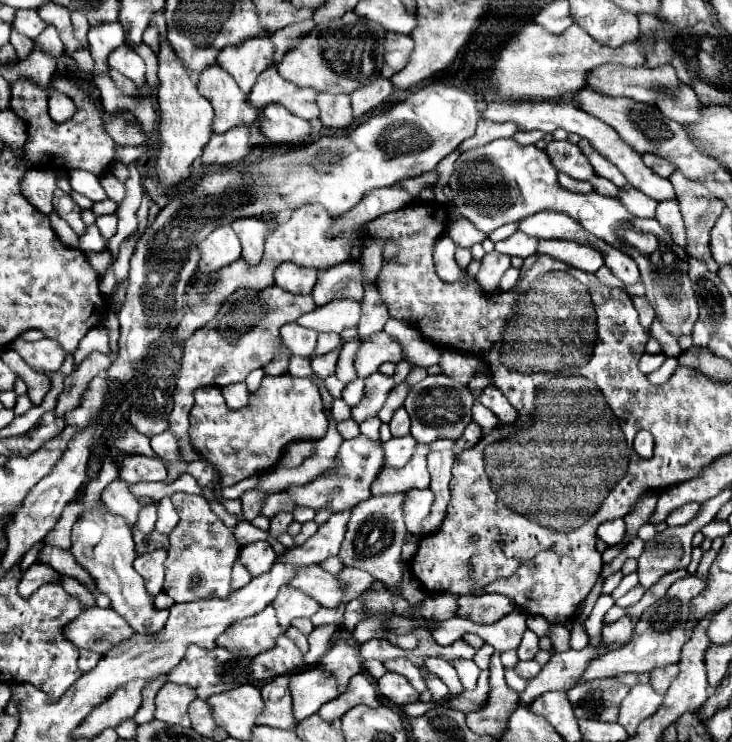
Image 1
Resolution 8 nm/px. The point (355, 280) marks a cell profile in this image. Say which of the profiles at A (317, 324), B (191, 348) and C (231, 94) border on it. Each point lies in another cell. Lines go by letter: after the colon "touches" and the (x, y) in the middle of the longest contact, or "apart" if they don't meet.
A: touches (339, 298)
B: touches (313, 299)
C: apart

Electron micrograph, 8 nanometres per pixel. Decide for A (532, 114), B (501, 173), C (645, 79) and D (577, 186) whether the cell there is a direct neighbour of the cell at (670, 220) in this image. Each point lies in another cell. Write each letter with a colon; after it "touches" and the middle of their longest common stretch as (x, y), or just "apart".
A: touches (667, 199)
B: touches (662, 227)
C: apart
D: apart

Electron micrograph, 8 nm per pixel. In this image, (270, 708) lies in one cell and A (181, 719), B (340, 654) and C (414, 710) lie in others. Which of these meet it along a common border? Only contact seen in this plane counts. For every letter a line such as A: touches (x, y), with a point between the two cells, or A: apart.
A: apart
B: apart
C: apart

